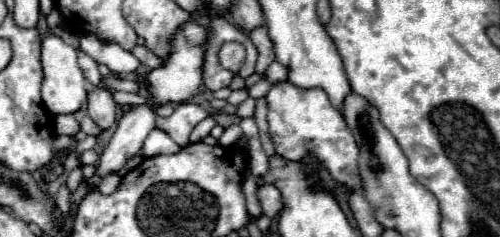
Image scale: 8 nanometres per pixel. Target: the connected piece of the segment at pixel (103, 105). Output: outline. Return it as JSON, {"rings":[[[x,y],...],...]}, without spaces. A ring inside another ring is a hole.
{"rings":[[[93,89],[89,93],[89,101],[87,101],[87,111],[89,117],[97,123],[97,127],[101,127],[103,131],[109,129],[115,123],[115,101],[111,97],[111,93],[107,89]]]}

